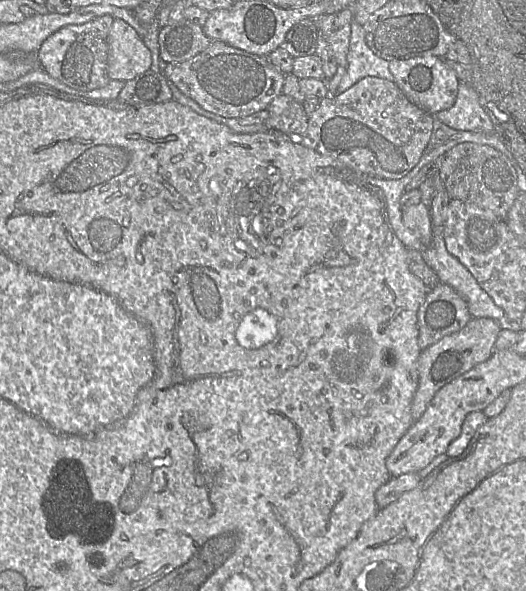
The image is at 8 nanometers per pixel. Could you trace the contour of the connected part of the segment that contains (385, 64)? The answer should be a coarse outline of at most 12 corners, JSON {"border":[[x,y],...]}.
{"border":[[352,20],[346,74],[339,95],[365,77],[395,82],[389,62],[367,45]]}

